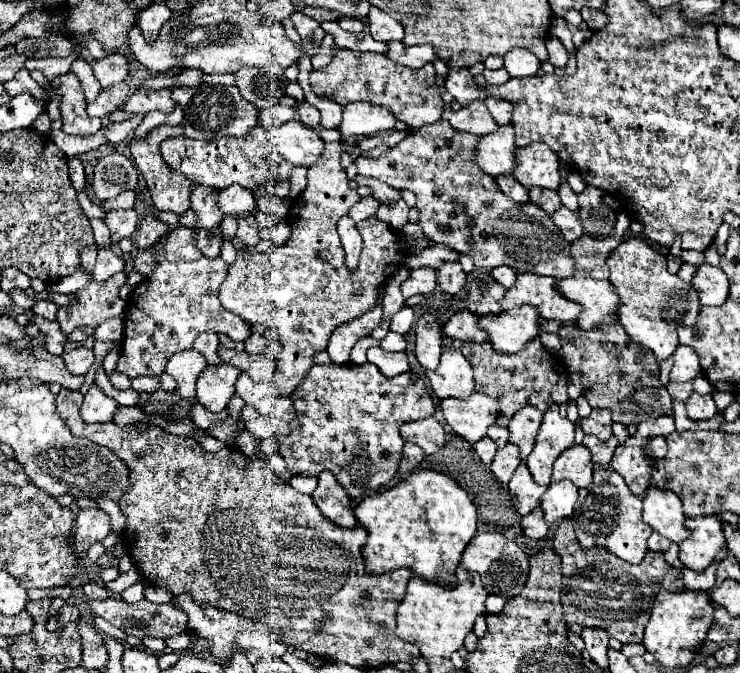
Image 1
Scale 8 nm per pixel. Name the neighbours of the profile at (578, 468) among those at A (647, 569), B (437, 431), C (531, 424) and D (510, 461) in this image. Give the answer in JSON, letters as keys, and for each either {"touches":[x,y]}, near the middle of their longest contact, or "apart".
{"A":"apart","B":"apart","C":"apart","D":"apart"}

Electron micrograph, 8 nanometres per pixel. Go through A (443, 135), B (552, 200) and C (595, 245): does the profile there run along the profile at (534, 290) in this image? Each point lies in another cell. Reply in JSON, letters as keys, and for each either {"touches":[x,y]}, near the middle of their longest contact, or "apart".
{"A":{"touches":[539,274]},"B":"apart","C":{"touches":[570,299]}}

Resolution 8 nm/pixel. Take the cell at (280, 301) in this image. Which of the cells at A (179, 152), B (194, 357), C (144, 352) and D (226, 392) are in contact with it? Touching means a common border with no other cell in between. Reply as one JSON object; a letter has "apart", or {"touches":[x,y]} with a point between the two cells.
{"A":{"touches":[323,148]},"B":"apart","C":{"touches":[225,307]},"D":"apart"}

